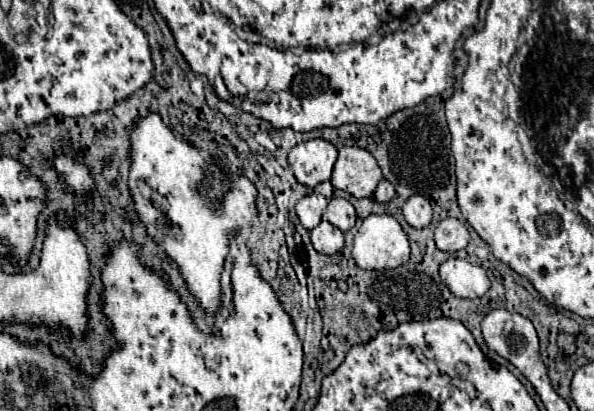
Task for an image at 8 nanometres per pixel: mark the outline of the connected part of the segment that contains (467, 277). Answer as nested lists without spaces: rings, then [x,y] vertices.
[[[447,259],[443,265],[441,265],[441,279],[443,283],[449,287],[449,291],[455,295],[455,297],[463,297],[463,299],[479,299],[483,297],[491,283],[489,283],[489,277],[485,273],[483,267],[475,265],[475,263],[469,263],[469,261],[463,261],[463,259]]]

